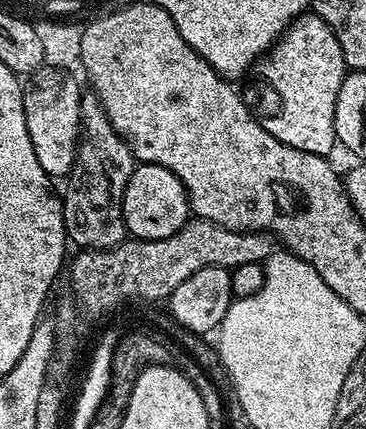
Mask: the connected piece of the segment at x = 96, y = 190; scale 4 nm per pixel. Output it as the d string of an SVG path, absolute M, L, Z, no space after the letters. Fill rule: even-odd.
M85 93L81 96L81 127L77 139L77 152L75 153L74 164L67 178L64 180L65 195L61 199L61 212L65 222L65 234L70 244L78 243L78 248L86 251L102 251L108 247L114 247L124 243L127 238L125 219L121 215L123 205L123 193L127 189L127 181L131 177L135 160L131 149L123 141L123 137L113 126L103 109L103 105L97 96L92 93Z

